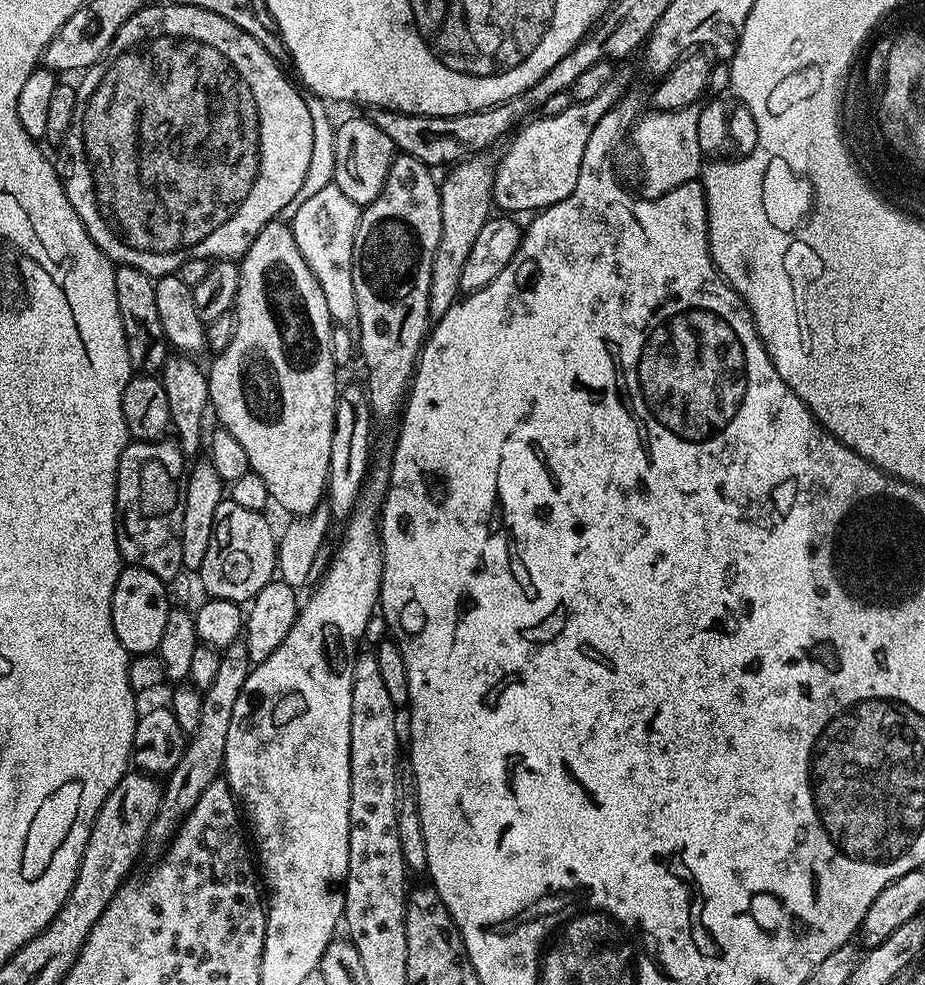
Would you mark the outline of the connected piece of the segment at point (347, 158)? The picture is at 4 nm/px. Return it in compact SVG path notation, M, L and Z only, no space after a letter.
M352 116L336 128L336 137L332 140L332 176L331 179L347 198L359 206L374 202L382 194L386 174L390 174L392 161L398 153L394 142L374 126L370 118Z

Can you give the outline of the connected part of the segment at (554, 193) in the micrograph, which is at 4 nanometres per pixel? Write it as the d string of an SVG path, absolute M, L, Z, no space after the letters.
M603 88L598 94L594 94L594 98L575 101L569 108L562 110L562 114L541 115L540 120L529 119L529 124L525 123L507 141L508 149L496 160L496 173L492 183L493 205L499 211L501 208L504 211L501 213L504 214L530 214L568 198L577 186L582 155L590 133L602 114L609 112L622 95L623 91L618 88Z

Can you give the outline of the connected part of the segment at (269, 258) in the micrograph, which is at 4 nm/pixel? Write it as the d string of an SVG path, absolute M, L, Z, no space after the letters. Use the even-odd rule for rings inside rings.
M287 223L268 224L256 236L252 245L245 250L240 266L240 285L236 295L234 309L235 324L233 337L229 345L221 352L215 353L216 361L212 369L207 369L208 399L211 411L216 411L219 427L225 428L234 438L238 438L251 471L266 482L272 500L280 503L293 517L309 516L325 499L330 470L330 438L334 434L334 414L338 369L332 357L332 330L334 321L327 309L326 294L319 285L318 278L311 272L302 251L295 242L294 234ZM248 348L280 348L272 356L280 356L280 368L284 368L284 420L276 424L276 432L264 432L264 428L248 428L248 412L244 412L244 400L240 400L240 356Z

